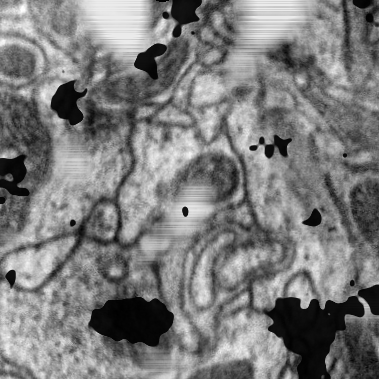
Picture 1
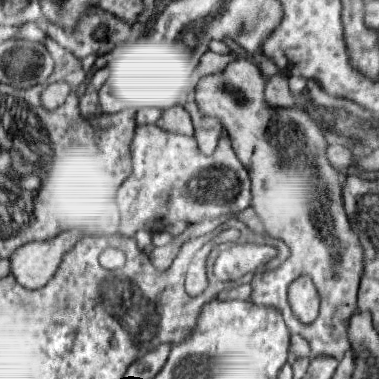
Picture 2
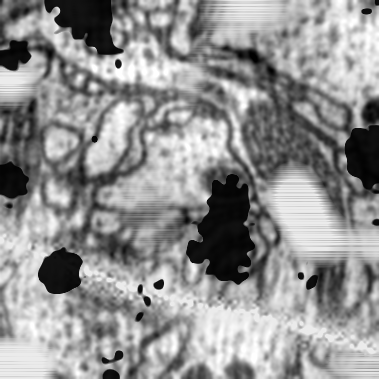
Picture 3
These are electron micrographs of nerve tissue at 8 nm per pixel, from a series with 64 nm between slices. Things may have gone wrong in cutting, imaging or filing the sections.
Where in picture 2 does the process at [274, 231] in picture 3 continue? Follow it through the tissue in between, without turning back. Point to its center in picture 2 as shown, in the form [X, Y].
[249, 217]

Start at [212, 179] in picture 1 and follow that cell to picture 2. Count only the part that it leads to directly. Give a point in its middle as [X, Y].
[172, 182]

